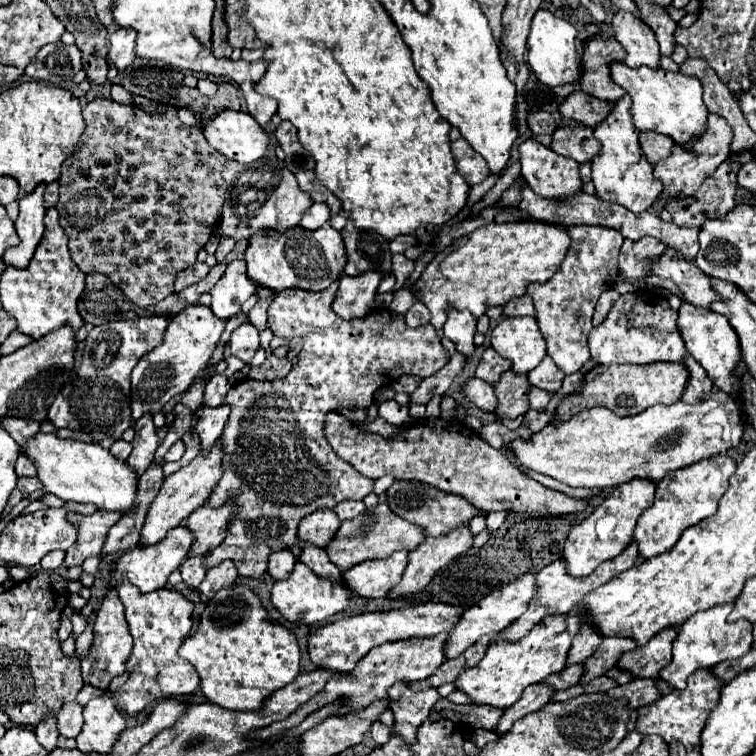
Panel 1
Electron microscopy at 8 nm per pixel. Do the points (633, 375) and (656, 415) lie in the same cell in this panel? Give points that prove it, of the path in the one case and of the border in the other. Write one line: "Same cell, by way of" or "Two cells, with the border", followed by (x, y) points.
Two cells, with the border (590, 409), (596, 407), (608, 408), (617, 416), (631, 417), (643, 413), (651, 406), (659, 404), (671, 405), (681, 399)

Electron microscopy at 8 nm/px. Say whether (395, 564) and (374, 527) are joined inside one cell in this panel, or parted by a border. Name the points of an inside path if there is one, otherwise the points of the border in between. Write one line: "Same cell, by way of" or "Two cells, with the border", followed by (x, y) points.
Two cells, with the border (342, 573), (361, 562), (388, 558), (397, 550), (408, 550), (409, 552)

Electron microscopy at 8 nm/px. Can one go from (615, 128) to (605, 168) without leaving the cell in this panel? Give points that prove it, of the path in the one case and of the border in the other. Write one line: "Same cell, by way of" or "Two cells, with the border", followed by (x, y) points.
Same cell, by way of (621, 159)

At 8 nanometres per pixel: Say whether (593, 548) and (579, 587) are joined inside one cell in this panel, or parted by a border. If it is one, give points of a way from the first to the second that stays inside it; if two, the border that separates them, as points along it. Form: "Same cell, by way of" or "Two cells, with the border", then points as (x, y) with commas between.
Two cells, with the border (563, 557), (564, 561), (567, 561), (567, 572), (572, 577), (587, 577), (603, 562), (622, 554), (623, 550), (633, 543)

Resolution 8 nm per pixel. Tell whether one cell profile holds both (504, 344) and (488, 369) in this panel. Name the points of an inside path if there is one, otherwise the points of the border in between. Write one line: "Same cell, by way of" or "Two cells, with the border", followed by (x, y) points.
Two cells, with the border (488, 343), (503, 358), (506, 358), (508, 361), (511, 361), (512, 369)

